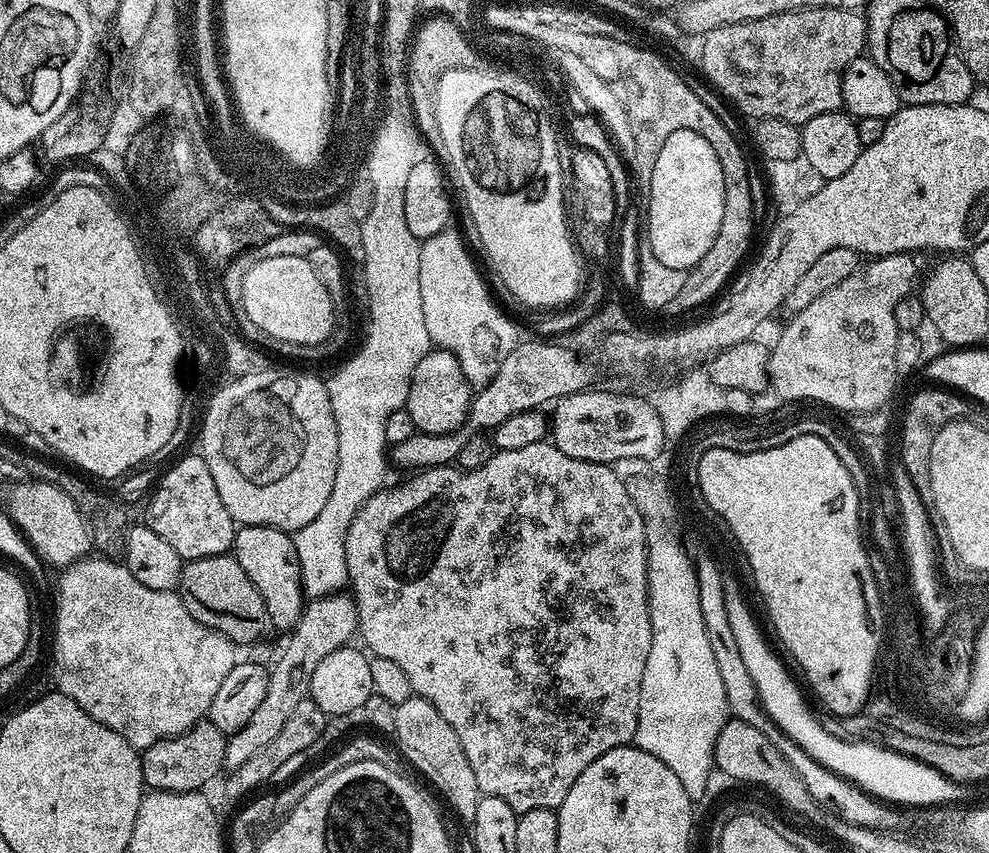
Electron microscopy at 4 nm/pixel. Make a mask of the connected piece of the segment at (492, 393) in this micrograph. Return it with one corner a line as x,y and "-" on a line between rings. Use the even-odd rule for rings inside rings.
544,338
521,339
516,348
510,350
510,354
506,354
506,362
498,366
498,374
494,374
494,378
490,378
490,382
473,395
463,428
446,434
416,431
410,438
406,438
406,442
391,445
391,463
395,467
397,464
400,468
412,468
408,470
443,468
456,461
458,450
466,446
470,437
495,430
499,424
506,422
506,418
543,409
543,404
551,405
570,394
589,391
593,387
591,366
574,349
554,343
558,342
549,342

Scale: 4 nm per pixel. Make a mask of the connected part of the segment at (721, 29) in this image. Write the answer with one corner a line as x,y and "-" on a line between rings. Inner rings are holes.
800,8
796,12
783,12
782,14
774,14
773,16
758,18
757,20
747,20
746,22
734,22
726,26
718,26
714,30
703,33
703,37
708,40
704,51
704,59
707,60
708,70
707,83
712,83
726,99
733,100
746,115
752,116
751,118
762,120
778,118
779,120
802,126
810,118
814,118
818,114
838,112
844,108
842,78
844,77
846,66
850,66
850,62
854,62
860,56
865,55
868,43
868,21
859,11
850,8

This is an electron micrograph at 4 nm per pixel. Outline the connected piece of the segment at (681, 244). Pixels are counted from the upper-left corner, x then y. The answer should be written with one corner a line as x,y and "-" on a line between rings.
678,130
664,140
654,162
653,177
646,197
646,244
657,265
676,271
691,270
714,246
718,226
722,226
724,179
714,146
694,134
694,130

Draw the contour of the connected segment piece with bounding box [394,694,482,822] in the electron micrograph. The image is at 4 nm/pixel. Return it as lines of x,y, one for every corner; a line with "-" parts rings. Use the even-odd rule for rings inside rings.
415,694
406,702
396,705
394,726
394,739
397,744
395,747
399,755
407,763
409,760
444,795
445,802
458,815
471,822
474,810
478,810
482,793
478,786
478,778
474,778
474,770
470,770
466,750
462,750
462,742
458,742
458,734
454,734
454,726
450,726
450,722
446,722
446,718
442,718
442,714
438,714
438,710
434,710
428,700

